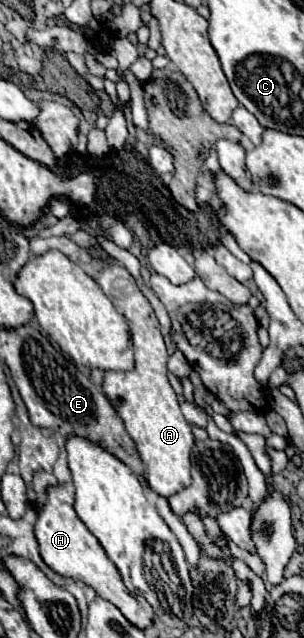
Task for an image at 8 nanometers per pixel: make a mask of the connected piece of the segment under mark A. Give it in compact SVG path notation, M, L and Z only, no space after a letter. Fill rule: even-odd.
M105 251L97 259L101 261L97 283L103 289L103 293L111 299L113 307L127 319L133 339L133 351L135 351L135 367L131 371L105 371L103 391L111 399L113 407L119 411L127 433L137 443L139 455L149 471L147 477L149 487L163 497L171 497L179 489L191 485L189 455L193 445L193 433L191 433L191 425L185 421L179 409L177 395L167 379L169 353L163 335L159 331L159 323L155 319L153 307L137 287L133 275L117 259L109 257Z

